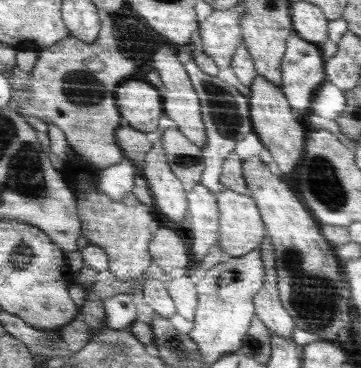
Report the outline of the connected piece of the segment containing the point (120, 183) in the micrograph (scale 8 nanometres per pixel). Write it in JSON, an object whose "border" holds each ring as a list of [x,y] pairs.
{"border":[[[131,159],[113,164],[99,172],[99,191],[115,201],[123,201],[127,194],[132,193],[135,176],[140,167]]]}

